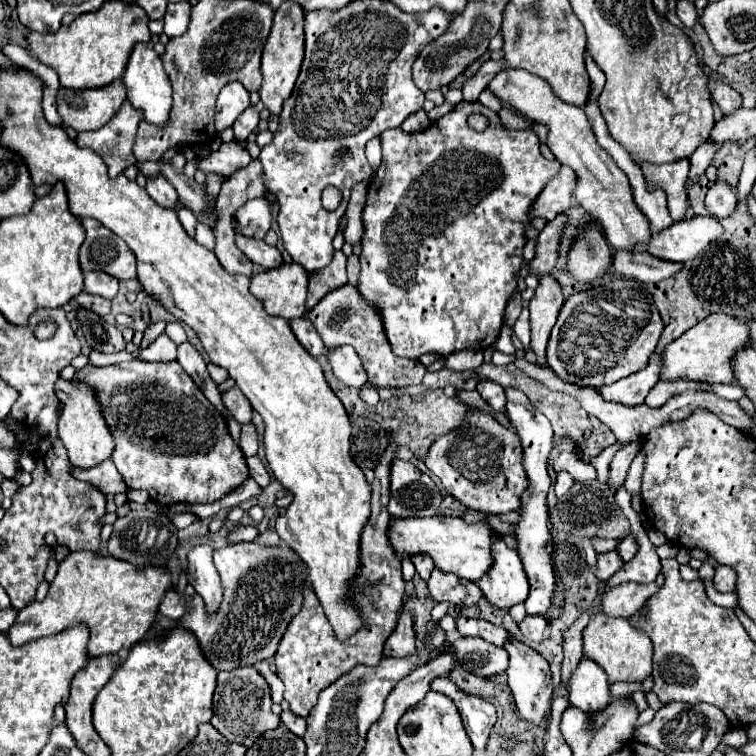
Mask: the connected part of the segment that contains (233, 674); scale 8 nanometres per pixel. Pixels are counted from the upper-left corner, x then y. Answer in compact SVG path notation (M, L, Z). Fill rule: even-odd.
M244 666L230 672L218 672L218 686L214 692L212 726L230 742L252 746L266 730L280 726L280 716L272 712L272 694L264 676L254 666Z

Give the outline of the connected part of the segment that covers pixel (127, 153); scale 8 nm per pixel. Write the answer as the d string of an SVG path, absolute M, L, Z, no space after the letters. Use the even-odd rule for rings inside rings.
M126 100L104 128L80 132L75 141L81 148L92 148L96 154L100 154L108 166L108 176L116 178L128 166L136 164L132 146L140 120L142 110L130 106Z

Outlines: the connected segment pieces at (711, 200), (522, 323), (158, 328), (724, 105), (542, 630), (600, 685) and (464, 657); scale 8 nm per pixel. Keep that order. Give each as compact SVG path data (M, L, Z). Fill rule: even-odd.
M716 180L716 184L706 194L706 210L708 210L708 214L712 214L712 216L716 216L720 220L734 214L736 204L738 204L738 198L736 198L734 190L726 182Z
M524 308L520 318L516 320L514 324L514 334L522 340L522 342L528 342L530 340L530 318L528 318L528 310Z
M158 320L156 324L148 326L146 332L144 332L144 346L150 346L164 332L164 328L166 328L166 322L164 320Z
M710 78L708 80L708 88L710 88L710 94L712 94L714 102L720 106L720 110L724 114L730 114L732 110L740 108L740 102L742 102L740 94L736 90L732 90L728 84L724 84L722 80Z
M526 616L524 622L520 622L522 634L532 642L542 642L546 638L546 618L544 616Z
M582 656L570 678L570 704L586 712L604 710L610 702L606 672L590 658Z
M460 638L454 642L452 650L456 652L458 664L462 664L462 668L472 674L490 678L494 674L506 672L508 666L506 648L488 644L482 638Z

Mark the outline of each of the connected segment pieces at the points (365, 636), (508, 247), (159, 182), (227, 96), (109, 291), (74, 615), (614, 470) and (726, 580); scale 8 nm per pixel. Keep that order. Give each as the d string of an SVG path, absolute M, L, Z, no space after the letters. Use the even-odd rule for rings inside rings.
M390 438L386 452L382 454L378 466L374 468L376 478L372 482L372 516L362 532L362 570L354 582L354 602L362 610L364 618L368 620L368 626L362 628L358 634L348 638L346 642L338 642L334 638L334 630L330 628L330 622L324 616L322 604L318 602L316 594L310 588L304 588L304 606L302 612L290 622L276 654L276 666L278 676L286 684L284 700L288 700L290 710L302 718L308 716L308 712L314 708L318 694L322 688L326 688L334 678L346 674L358 664L376 666L382 660L384 642L390 636L390 632L396 628L398 614L402 610L402 602L406 598L404 592L404 578L402 578L402 562L400 556L394 552L394 548L388 542L386 530L390 528L390 512L388 512L388 500L390 500L390 462L396 458L398 446Z
M462 100L450 114L442 116L434 124L430 124L424 132L404 132L402 128L390 128L380 134L380 144L382 144L382 164L376 170L374 178L370 180L370 190L368 190L368 200L362 212L362 222L364 222L364 236L362 236L362 254L360 254L360 280L358 280L358 290L362 296L370 302L374 302L380 308L382 320L384 320L384 330L388 336L388 342L392 346L392 352L396 356L404 358L418 358L422 354L440 354L448 356L458 350L486 350L490 348L502 328L504 322L504 310L518 286L518 272L522 266L522 248L526 244L526 226L532 224L530 210L534 206L534 198L538 198L542 186L550 182L560 170L560 164L556 160L546 160L540 152L540 140L532 130L510 130L504 128L498 114L492 112L490 108L482 106L480 102L466 102ZM472 112L486 114L490 118L490 126L484 132L474 132L468 128L466 118Z
M162 176L148 178L146 192L150 194L150 198L156 204L160 204L164 208L176 208L176 204L178 204L178 194L174 194L174 186L170 186L170 182L166 182L166 178L162 178Z
M230 82L222 88L216 102L216 132L232 128L232 122L250 106L248 90L240 82Z
M84 272L84 288L90 294L98 294L102 298L112 300L118 292L118 280L102 272Z
M88 550L72 552L60 562L48 596L42 602L36 600L18 612L14 626L8 630L8 638L14 646L22 646L30 640L58 634L68 626L86 622L90 628L90 656L98 658L102 654L118 654L144 640L170 586L172 574L168 570L158 570L154 566L134 570L130 562L118 562L118 558L90 554Z
M630 442L630 444L622 446L622 448L616 452L616 456L614 456L612 464L610 464L610 482L608 482L610 488L612 488L612 492L616 492L616 488L618 488L620 484L624 484L624 478L626 478L626 474L628 474L630 462L634 460L634 456L638 454L640 448L642 448L640 442Z
M716 566L716 576L714 576L714 588L718 592L734 592L736 590L736 580L738 574L730 566Z

